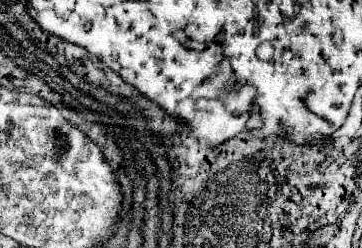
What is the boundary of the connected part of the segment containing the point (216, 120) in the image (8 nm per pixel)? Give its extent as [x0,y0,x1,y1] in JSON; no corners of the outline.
[191,98,248,147]

